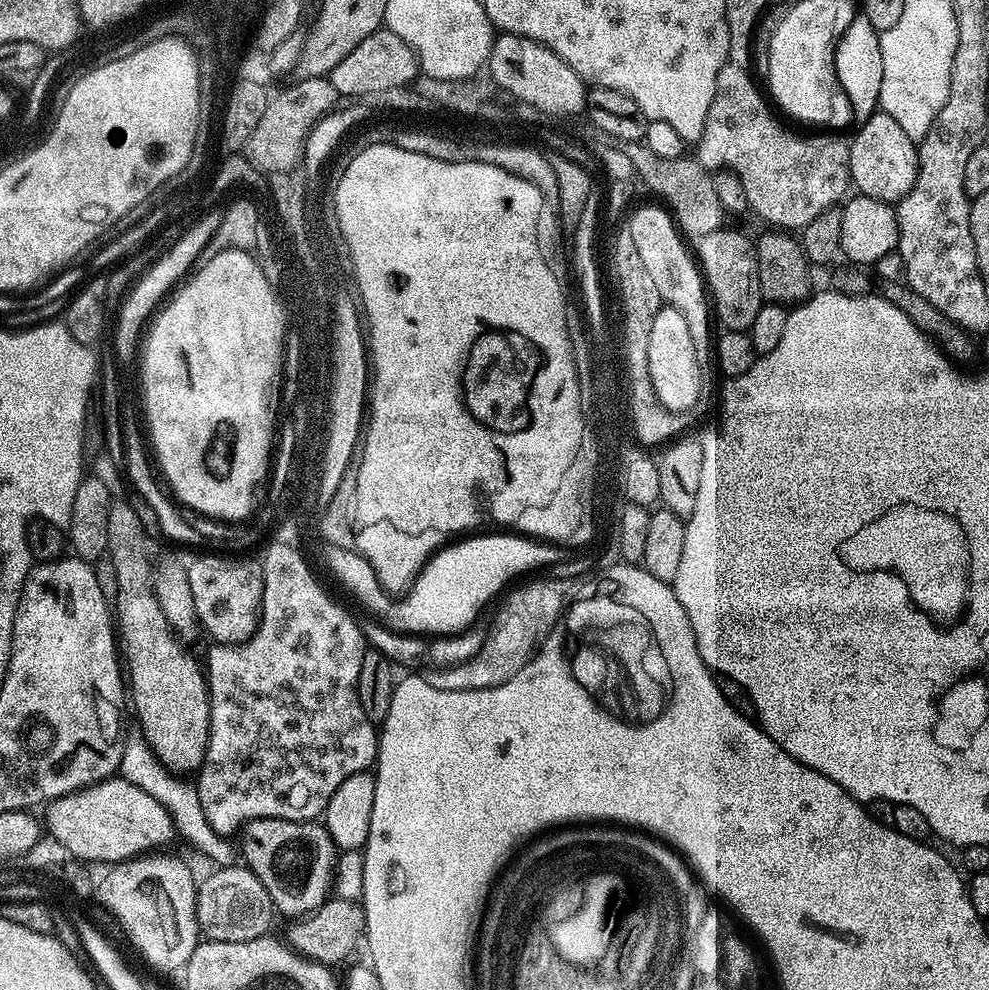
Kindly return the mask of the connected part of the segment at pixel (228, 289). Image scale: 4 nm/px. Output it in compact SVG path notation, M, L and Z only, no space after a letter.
M230 250L226 258L210 258L205 264L200 264L199 267L191 273L188 285L169 302L165 303L163 307L155 313L154 319L151 321L150 327L146 332L146 339L142 344L142 351L144 353L144 361L142 362L142 387L148 388L148 404L149 404L149 417L150 426L146 429L147 435L152 435L152 444L156 447L156 456L160 459L160 468L164 471L164 476L168 479L170 487L176 491L175 499L181 500L184 504L189 504L193 508L193 513L199 514L202 510L220 513L220 516L237 515L242 510L248 507L247 501L252 493L252 485L260 480L260 472L264 472L264 452L268 452L268 384L272 384L272 376L276 376L276 352L280 352L280 308L276 308L276 300L272 300L271 293L268 292L267 285L263 284L262 277L259 274L254 274L253 266L253 253L241 252L239 257L236 257L238 250Z

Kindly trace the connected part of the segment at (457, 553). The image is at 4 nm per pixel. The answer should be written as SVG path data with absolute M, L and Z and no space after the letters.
M512 534L509 540L480 540L466 544L464 541L452 542L449 548L441 547L424 565L420 575L413 582L407 593L399 598L384 589L384 580L370 562L361 559L353 548L343 549L344 562L340 563L338 578L344 589L350 590L384 627L401 634L425 632L428 638L451 636L473 627L480 616L480 611L505 591L504 583L528 572L531 568L540 568L543 564L552 564L559 558L561 549L556 546L532 547L519 535Z

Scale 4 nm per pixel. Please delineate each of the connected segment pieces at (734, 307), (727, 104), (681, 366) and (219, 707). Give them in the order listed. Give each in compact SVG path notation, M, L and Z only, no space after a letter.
M717 230L699 237L698 267L704 278L715 319L720 319L727 331L748 332L762 303L756 245L740 232L724 231Z
M731 62L722 66L704 133L700 136L696 146L698 148L694 152L695 159L709 170L733 172L746 190L749 209L753 213L756 211L768 223L765 225L775 226L780 230L803 230L807 224L814 222L814 218L818 218L818 214L839 205L849 195L852 178L848 169L849 141L839 140L836 137L839 135L836 134L824 134L828 136L816 136L813 140L807 140L806 137L796 137L790 129L783 128L776 121L777 113L770 107L765 93L760 93L755 82L748 77L748 70L745 65Z
M661 306L658 310L654 326L650 326L648 365L650 382L654 382L654 394L658 394L658 402L662 402L662 406L671 412L691 413L702 390L702 378L698 370L698 354L694 354L694 341L690 339L690 329L686 327L686 318L682 318L678 309Z
M269 543L263 549L262 554L262 579L264 589L262 590L262 606L260 607L260 620L256 624L256 632L248 640L242 641L240 644L218 644L213 643L212 649L208 652L208 664L206 660L206 679L208 682L208 698L211 700L210 706L210 734L208 735L208 749L204 755L204 765L199 768L198 775L195 777L194 785L197 790L198 800L202 804L202 811L206 816L206 822L223 838L231 837L233 834L239 833L249 820L257 820L258 818L278 818L279 820L306 820L315 821L317 818L323 817L324 807L330 802L330 798L334 798L334 790L338 790L338 786L342 786L342 782L346 782L346 778L350 778L350 774L358 774L359 772L367 772L375 765L376 753L378 751L378 728L370 718L366 718L366 710L362 710L362 702L358 694L358 682L360 681L360 671L362 670L362 658L366 651L366 641L364 633L359 623L352 621L352 616L339 604L336 600L328 597L328 592L322 585L316 581L316 576L312 573L310 565L304 561L304 556L296 548L291 548L288 544Z

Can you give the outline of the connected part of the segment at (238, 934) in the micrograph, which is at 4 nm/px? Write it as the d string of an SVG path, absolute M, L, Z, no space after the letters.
M247 866L217 867L196 889L196 921L204 940L218 942L250 942L259 936L269 935L274 917L272 899Z

